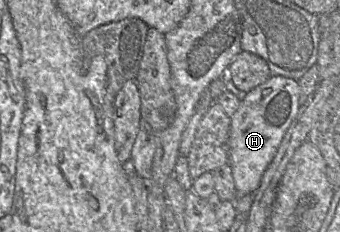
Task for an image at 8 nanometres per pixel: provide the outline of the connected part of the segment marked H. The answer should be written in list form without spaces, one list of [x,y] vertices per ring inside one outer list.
[[[272,76],[246,93],[238,110],[231,117],[229,137],[229,163],[238,196],[253,195],[258,190],[266,169],[300,107],[299,82],[292,78]]]

